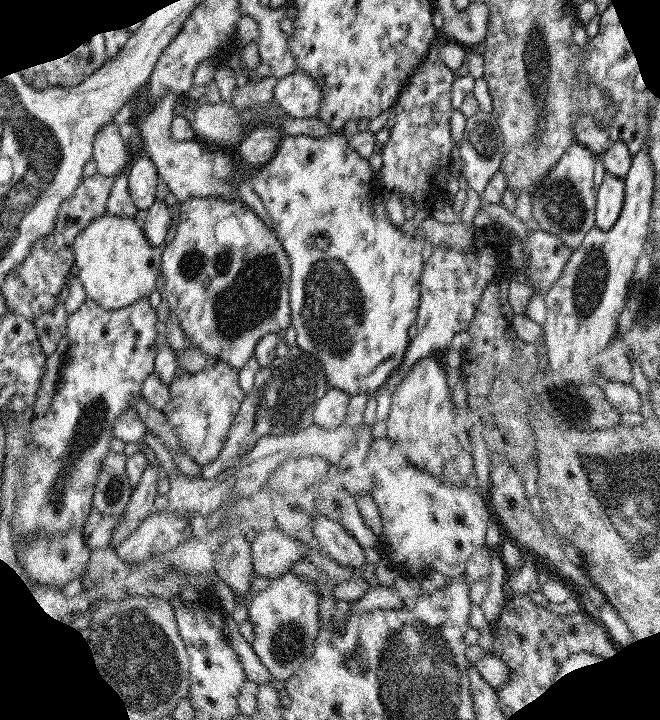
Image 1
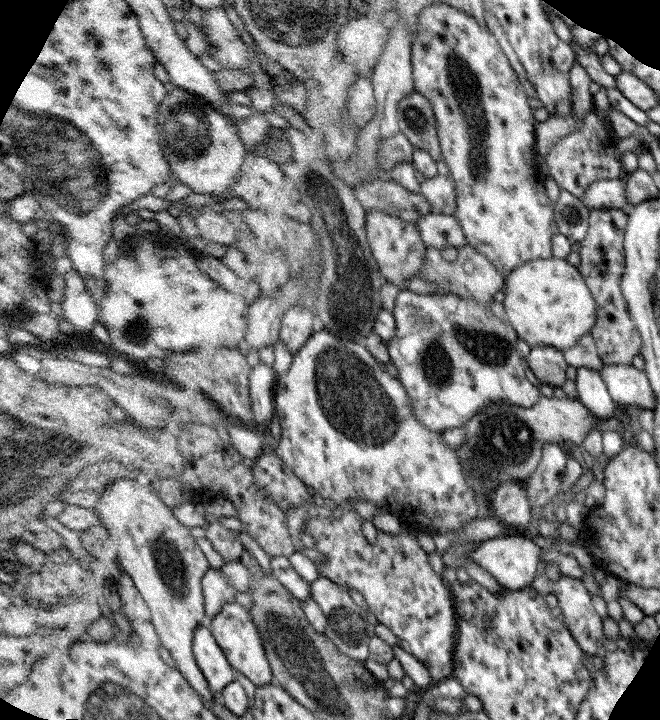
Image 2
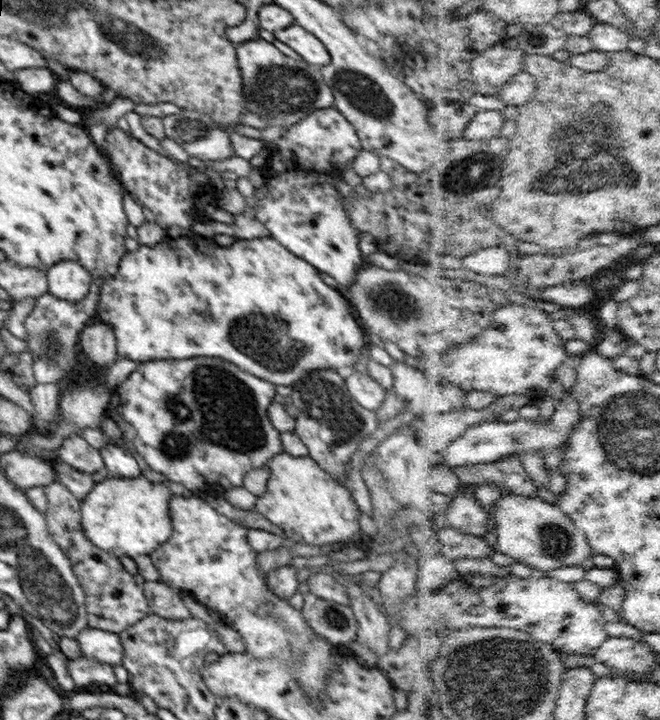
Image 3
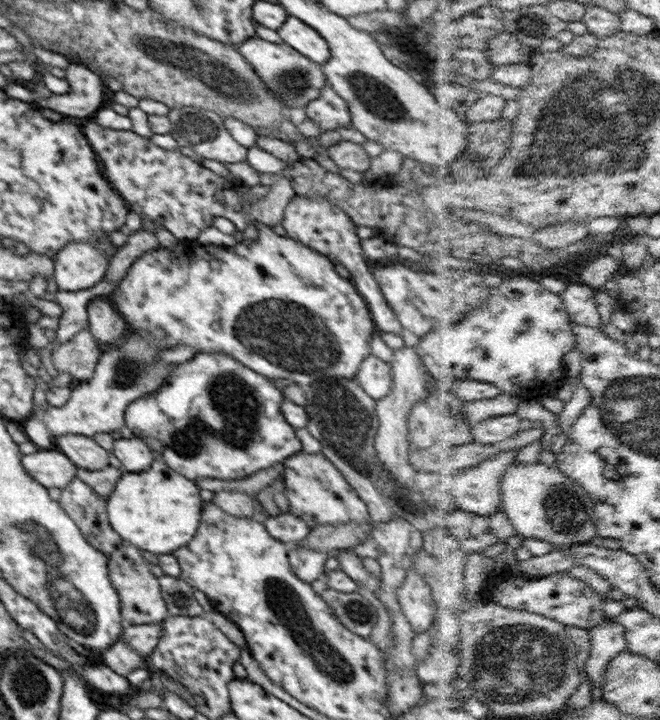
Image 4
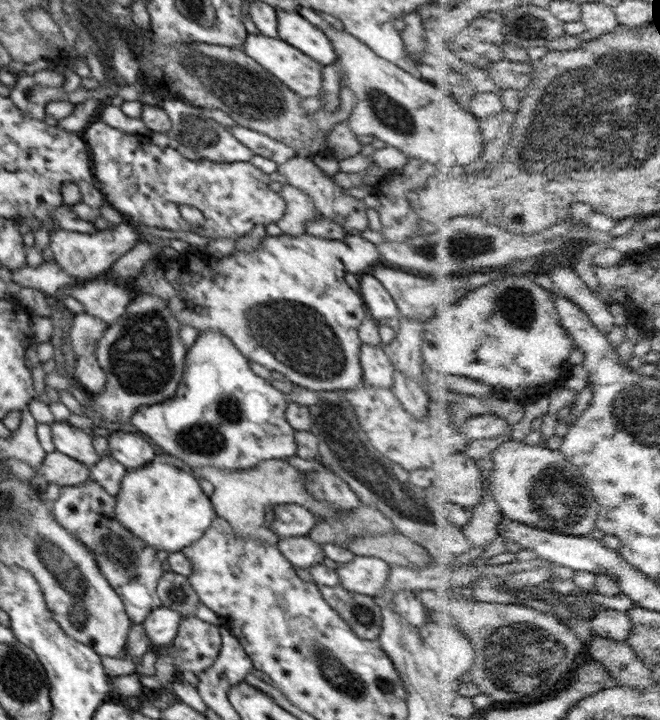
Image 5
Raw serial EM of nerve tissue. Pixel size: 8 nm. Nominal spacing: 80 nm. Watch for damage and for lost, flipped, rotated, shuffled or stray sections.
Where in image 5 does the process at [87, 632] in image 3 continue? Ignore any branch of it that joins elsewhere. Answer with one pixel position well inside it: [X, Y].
[162, 625]

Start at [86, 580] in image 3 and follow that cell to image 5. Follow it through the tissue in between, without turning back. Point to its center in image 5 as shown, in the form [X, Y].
[132, 569]

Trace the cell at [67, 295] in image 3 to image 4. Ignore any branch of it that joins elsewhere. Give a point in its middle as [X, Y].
[78, 266]

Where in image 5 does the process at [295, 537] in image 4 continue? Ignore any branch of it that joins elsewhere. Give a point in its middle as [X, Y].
[291, 521]

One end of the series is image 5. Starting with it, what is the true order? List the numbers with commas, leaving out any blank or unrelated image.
5, 2, 4, 1, 3

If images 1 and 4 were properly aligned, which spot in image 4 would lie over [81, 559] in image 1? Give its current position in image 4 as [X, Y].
[404, 670]

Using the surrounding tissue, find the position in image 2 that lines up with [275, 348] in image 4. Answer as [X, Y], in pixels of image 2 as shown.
[374, 395]

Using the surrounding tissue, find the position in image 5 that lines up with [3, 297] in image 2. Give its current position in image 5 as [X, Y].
[651, 272]

